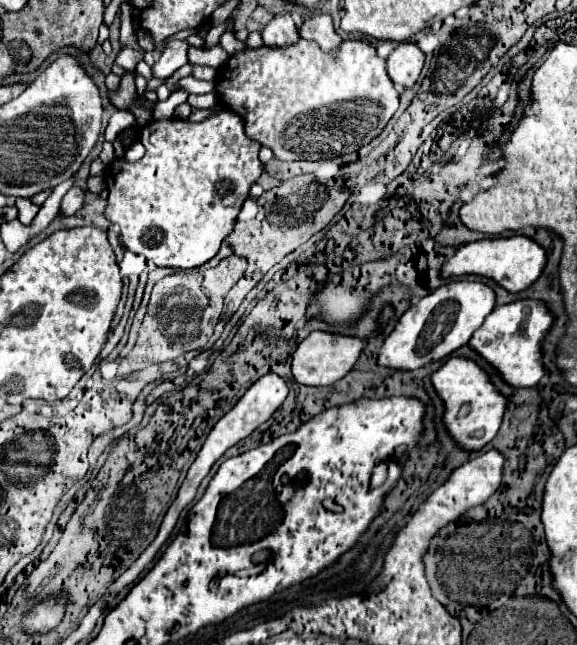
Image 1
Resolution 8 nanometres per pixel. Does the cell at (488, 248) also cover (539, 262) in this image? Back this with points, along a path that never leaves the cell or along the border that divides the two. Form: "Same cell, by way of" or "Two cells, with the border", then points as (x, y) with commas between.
Same cell, by way of (532, 254)

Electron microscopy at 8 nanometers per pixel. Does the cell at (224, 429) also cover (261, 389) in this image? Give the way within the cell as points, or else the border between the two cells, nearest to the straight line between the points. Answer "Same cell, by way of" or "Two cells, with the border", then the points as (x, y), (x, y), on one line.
Same cell, by way of (250, 397)

